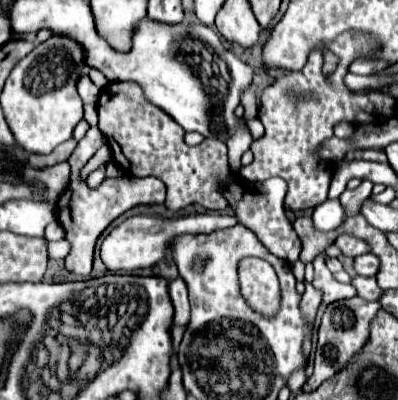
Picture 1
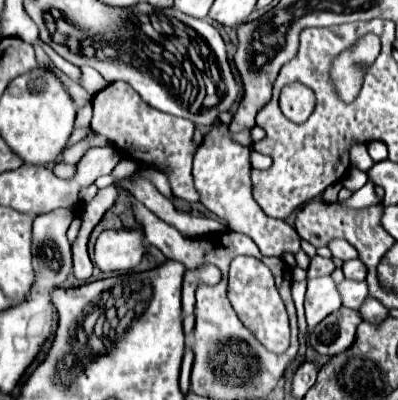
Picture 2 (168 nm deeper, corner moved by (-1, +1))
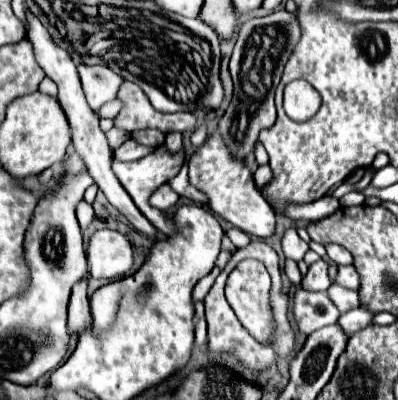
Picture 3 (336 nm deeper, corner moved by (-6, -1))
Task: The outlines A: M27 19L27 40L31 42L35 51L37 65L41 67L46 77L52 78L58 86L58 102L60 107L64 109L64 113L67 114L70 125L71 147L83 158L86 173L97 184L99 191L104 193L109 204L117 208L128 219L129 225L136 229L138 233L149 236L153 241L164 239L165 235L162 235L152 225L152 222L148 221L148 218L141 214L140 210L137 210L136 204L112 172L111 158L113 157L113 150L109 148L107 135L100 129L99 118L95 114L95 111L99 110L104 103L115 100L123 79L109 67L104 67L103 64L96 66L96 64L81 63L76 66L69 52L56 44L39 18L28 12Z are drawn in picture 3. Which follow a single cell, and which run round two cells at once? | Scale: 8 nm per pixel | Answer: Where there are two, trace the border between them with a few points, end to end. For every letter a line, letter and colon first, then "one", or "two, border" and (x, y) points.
A: two, border (77, 66), (76, 72), (79, 75), (85, 100), (94, 111)

